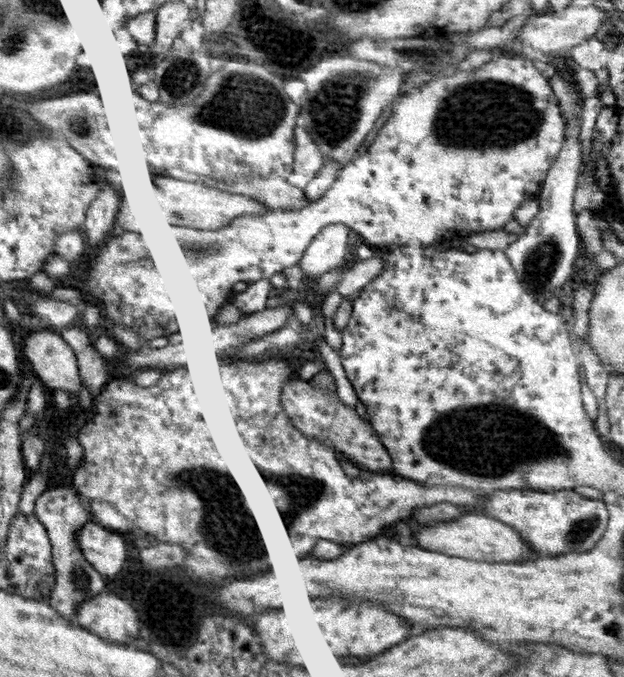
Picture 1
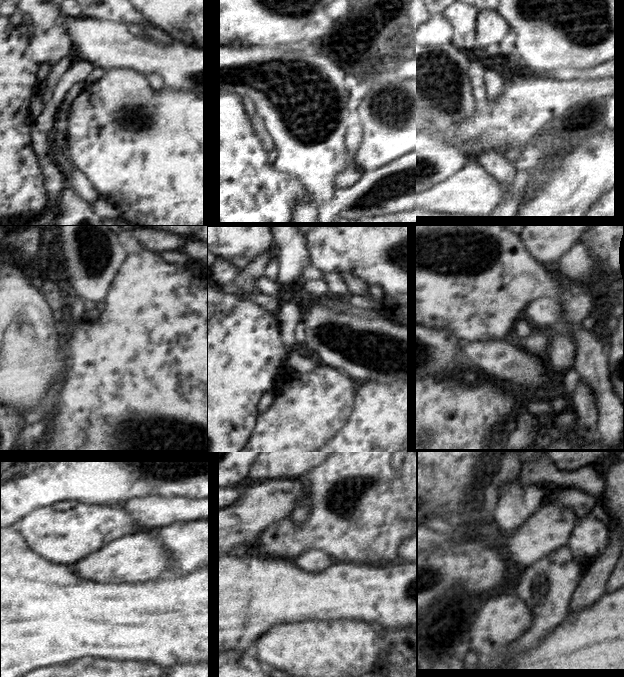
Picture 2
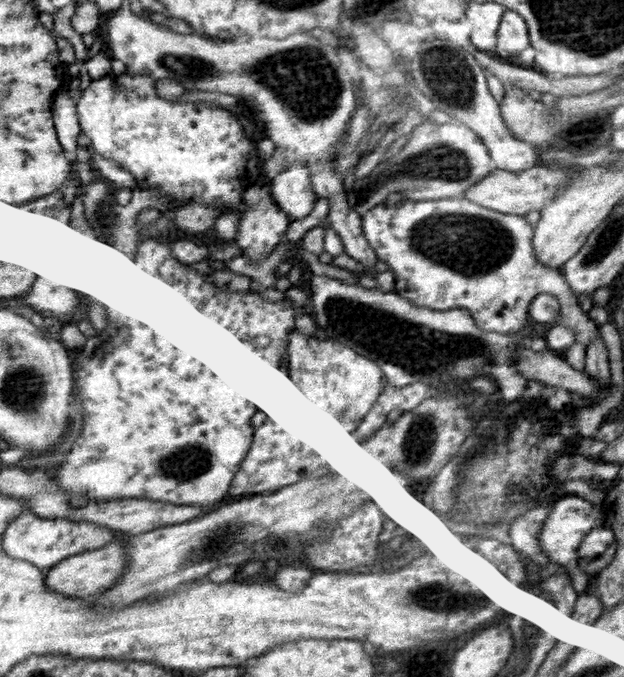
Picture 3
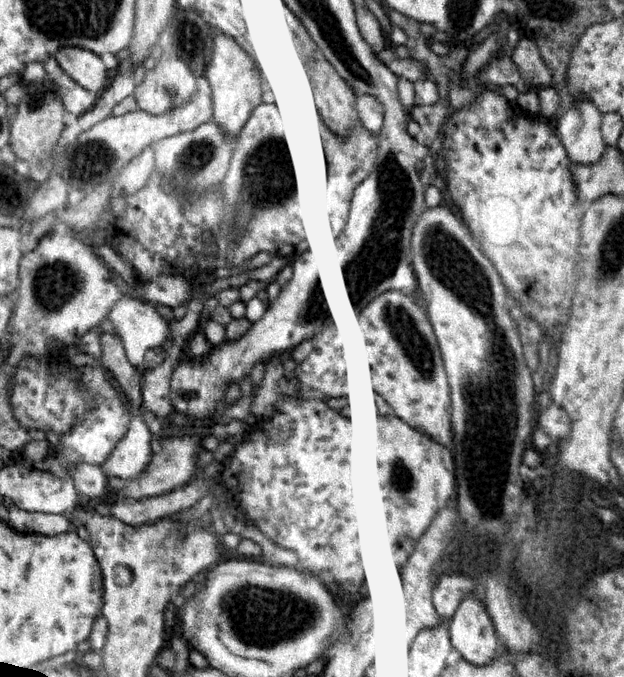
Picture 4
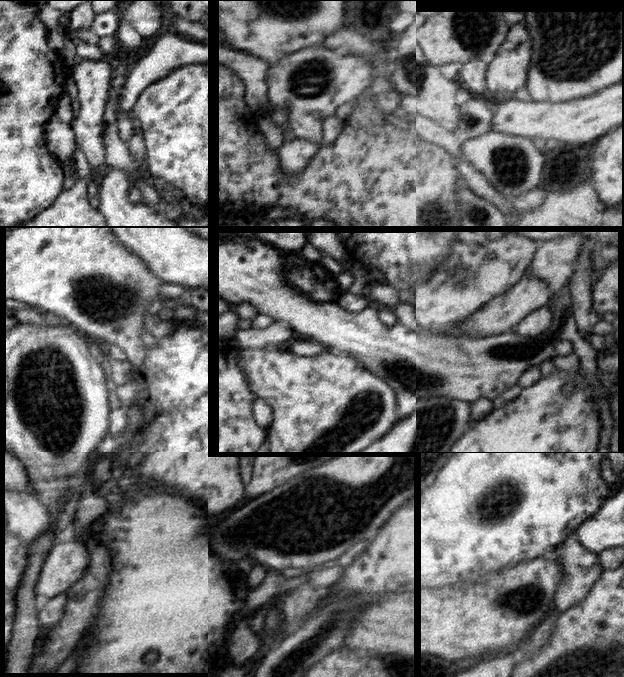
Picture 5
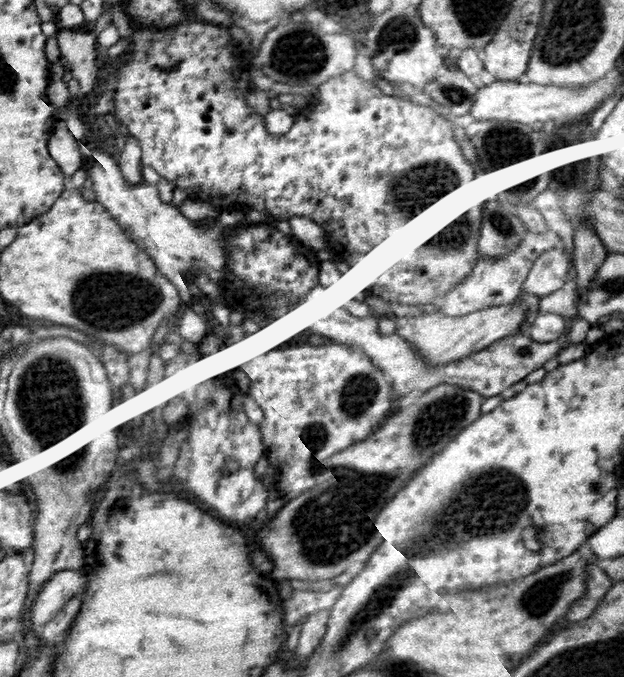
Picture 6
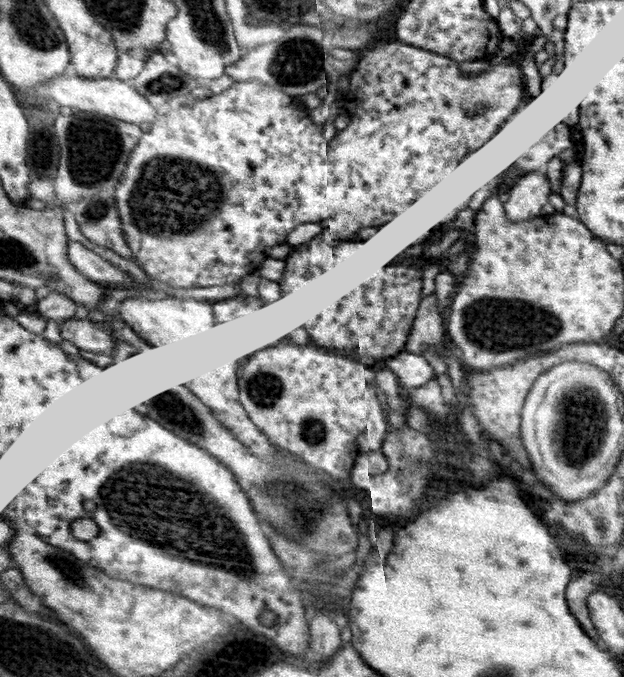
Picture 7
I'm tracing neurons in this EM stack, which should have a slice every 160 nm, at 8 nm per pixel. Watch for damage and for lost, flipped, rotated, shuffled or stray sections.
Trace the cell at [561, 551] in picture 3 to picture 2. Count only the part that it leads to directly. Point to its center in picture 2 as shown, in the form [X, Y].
[551, 528]

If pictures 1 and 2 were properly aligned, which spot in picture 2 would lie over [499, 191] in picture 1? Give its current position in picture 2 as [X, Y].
[128, 194]

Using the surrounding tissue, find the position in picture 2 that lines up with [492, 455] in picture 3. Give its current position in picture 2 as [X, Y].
[487, 456]

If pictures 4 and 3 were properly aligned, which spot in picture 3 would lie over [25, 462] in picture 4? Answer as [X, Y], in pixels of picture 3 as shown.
[124, 101]

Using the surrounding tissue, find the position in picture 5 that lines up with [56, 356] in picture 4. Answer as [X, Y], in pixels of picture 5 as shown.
[235, 112]

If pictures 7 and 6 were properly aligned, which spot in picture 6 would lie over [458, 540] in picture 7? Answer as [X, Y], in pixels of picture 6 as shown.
[187, 535]

